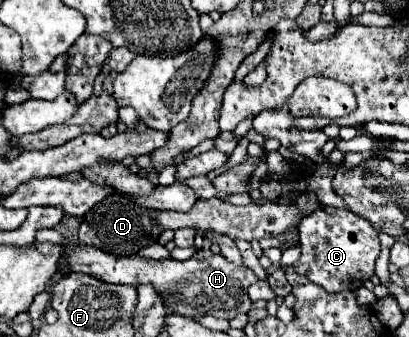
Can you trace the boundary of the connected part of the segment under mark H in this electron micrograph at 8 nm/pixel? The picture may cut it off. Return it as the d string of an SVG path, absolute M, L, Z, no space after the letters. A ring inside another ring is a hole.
M79 245L71 253L65 253L63 259L67 261L67 265L71 265L71 271L89 273L107 283L123 283L133 287L141 283L153 283L155 289L163 295L163 301L169 307L169 311L185 317L213 315L221 319L233 319L237 311L231 311L231 305L235 305L235 309L247 305L245 291L249 285L259 281L249 267L231 263L223 255L213 255L209 249L199 249L187 261L175 261L175 259L159 261L159 259L145 259L139 255L119 257L97 247Z

